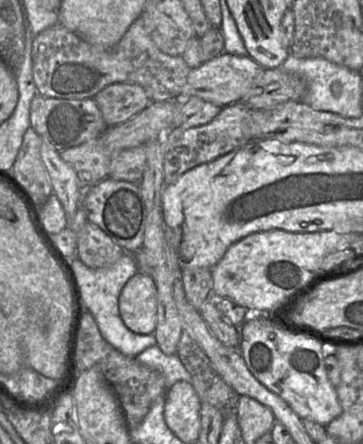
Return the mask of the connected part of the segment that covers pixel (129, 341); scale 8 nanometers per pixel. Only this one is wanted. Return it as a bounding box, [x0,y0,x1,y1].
[70,252,156,358]

